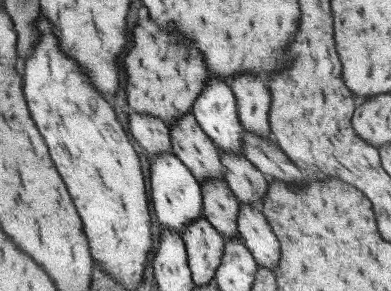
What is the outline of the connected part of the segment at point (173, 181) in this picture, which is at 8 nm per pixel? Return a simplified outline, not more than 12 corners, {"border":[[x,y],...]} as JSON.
{"border":[[173,151],[150,159],[162,226],[181,234],[203,215],[202,186]]}

